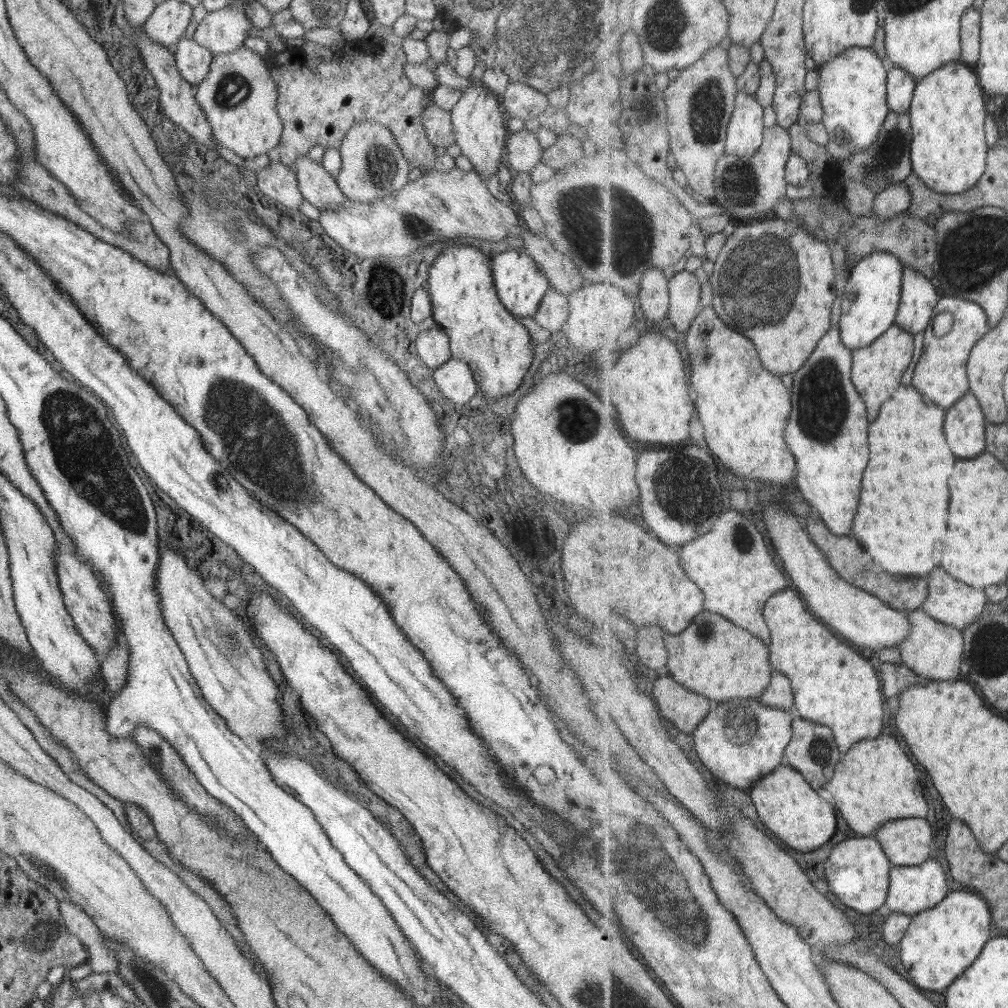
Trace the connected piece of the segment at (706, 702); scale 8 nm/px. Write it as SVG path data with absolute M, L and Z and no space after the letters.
M671 673L656 680L654 694L662 714L670 718L682 733L695 732L717 705L714 699L688 688Z

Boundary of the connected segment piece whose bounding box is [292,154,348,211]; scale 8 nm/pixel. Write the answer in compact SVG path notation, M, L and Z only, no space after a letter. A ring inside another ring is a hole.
M302 155L293 164L297 176L297 184L302 196L317 209L325 211L336 210L347 202L343 190L337 184L337 180L309 155Z

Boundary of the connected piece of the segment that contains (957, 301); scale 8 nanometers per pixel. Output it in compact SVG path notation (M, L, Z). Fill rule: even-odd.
M942 298L938 313L954 312L956 314L956 328L948 336L938 336L932 326L926 332L925 351L917 367L913 378L921 392L928 394L936 403L946 410L956 407L968 394L972 393L971 375L969 374L969 363L974 348L993 330L991 316L987 308L973 300L963 298Z

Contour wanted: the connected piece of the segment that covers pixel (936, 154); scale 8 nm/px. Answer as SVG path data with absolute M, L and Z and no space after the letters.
M964 59L955 60L934 71L918 83L916 100L912 108L915 140L913 142L913 162L918 173L932 189L940 192L971 191L987 174L990 167L991 144L987 134L988 98L987 88L981 83L976 70L972 70Z

